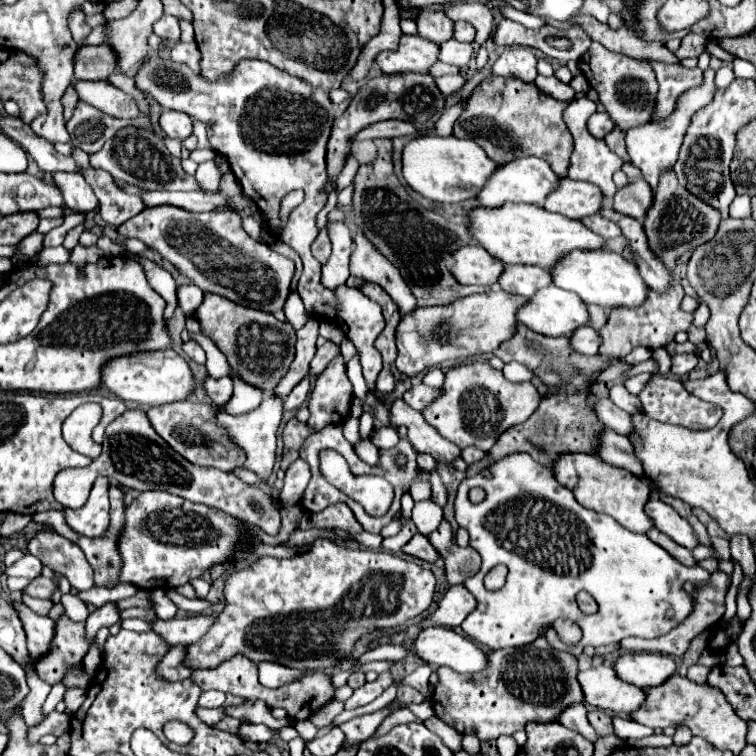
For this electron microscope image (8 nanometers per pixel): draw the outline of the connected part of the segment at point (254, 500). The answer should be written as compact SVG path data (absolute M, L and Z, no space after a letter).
M126 410L106 428L102 454L92 460L90 466L62 470L54 480L54 498L66 508L80 508L86 504L90 486L98 476L112 476L114 482L138 492L160 490L176 494L190 502L202 502L220 508L248 524L258 526L270 536L278 534L280 530L280 508L266 492L244 484L230 472L188 464L188 460L184 460L166 444L166 440L162 440L162 436L158 436L144 410Z

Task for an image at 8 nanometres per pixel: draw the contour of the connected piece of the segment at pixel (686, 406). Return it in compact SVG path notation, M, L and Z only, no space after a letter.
M652 376L646 384L646 388L640 392L640 402L644 406L646 416L658 422L666 424L676 424L676 426L686 426L686 428L696 428L696 430L706 430L712 428L720 420L720 410L714 404L708 404L696 396L692 396L680 378L668 378L668 376Z

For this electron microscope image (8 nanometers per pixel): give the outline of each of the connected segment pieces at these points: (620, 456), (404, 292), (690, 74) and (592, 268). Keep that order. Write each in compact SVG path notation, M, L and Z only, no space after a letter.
M606 428L602 434L602 444L598 448L598 456L612 466L624 468L628 472L636 472L636 476L644 478L642 462L638 460L632 442L626 436L620 436Z
M362 232L354 236L354 252L350 256L350 272L354 276L362 276L368 282L380 284L394 302L400 306L400 314L412 312L416 308L416 300L410 292L410 288L404 284L404 278L400 276L398 268L384 258L382 252L378 252Z
M646 60L646 62L656 72L658 86L660 86L654 120L666 118L674 111L680 92L686 92L702 84L703 71L700 68L690 70L690 68L684 68L682 64L666 64L666 62L656 62L656 60Z
M572 252L560 268L552 268L552 282L564 290L576 292L586 304L598 304L606 310L610 308L636 308L648 296L648 284L642 280L634 262L624 260L620 254L604 252Z

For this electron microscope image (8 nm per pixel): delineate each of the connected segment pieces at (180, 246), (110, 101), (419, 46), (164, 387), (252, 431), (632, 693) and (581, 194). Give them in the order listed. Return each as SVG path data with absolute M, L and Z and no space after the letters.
M156 206L142 210L118 226L116 232L122 238L142 240L176 266L180 274L188 276L192 284L204 292L228 296L240 306L274 314L282 310L290 294L294 262L250 238L234 212L188 212L178 206Z
M76 80L74 84L76 94L80 96L82 102L94 106L96 110L114 116L114 118L134 118L138 116L138 106L120 88L104 82L104 80Z
M414 34L402 36L396 50L384 50L376 58L376 64L384 74L398 74L398 72L416 72L428 74L430 66L438 62L440 46Z
M176 350L140 352L136 356L122 356L120 360L110 360L104 366L102 384L120 400L132 400L132 402L148 404L148 406L160 406L160 404L186 400L192 396L196 388L196 380L188 362Z
M266 394L264 400L260 402L258 408L242 414L242 416L232 416L226 412L218 414L220 424L224 424L224 428L228 428L228 434L232 438L234 444L238 444L240 448L246 450L248 460L246 460L246 468L250 468L252 472L260 474L262 478L268 478L268 474L272 472L274 466L274 452L276 452L276 430L280 426L282 420L282 398L276 394Z
M610 664L580 672L580 686L588 704L620 716L634 714L646 702L646 690L624 682Z
M564 178L560 180L560 188L552 192L552 196L548 196L544 208L572 220L582 220L586 216L598 214L602 202L604 202L604 194L596 184Z

